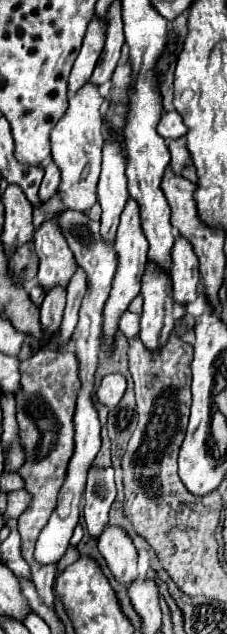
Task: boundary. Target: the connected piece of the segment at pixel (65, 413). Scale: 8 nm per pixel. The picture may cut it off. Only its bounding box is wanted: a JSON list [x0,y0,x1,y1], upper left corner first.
[17,349,79,609]

